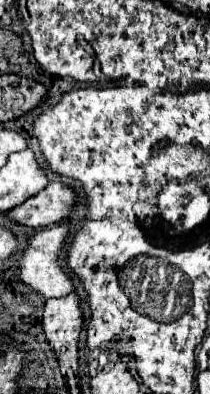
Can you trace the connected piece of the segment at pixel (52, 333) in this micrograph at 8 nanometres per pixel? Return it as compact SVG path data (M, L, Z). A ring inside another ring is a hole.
M71 292L63 298L47 300L43 312L43 330L51 348L59 358L61 372L77 368L79 362L79 336L83 328L83 310L79 294Z

